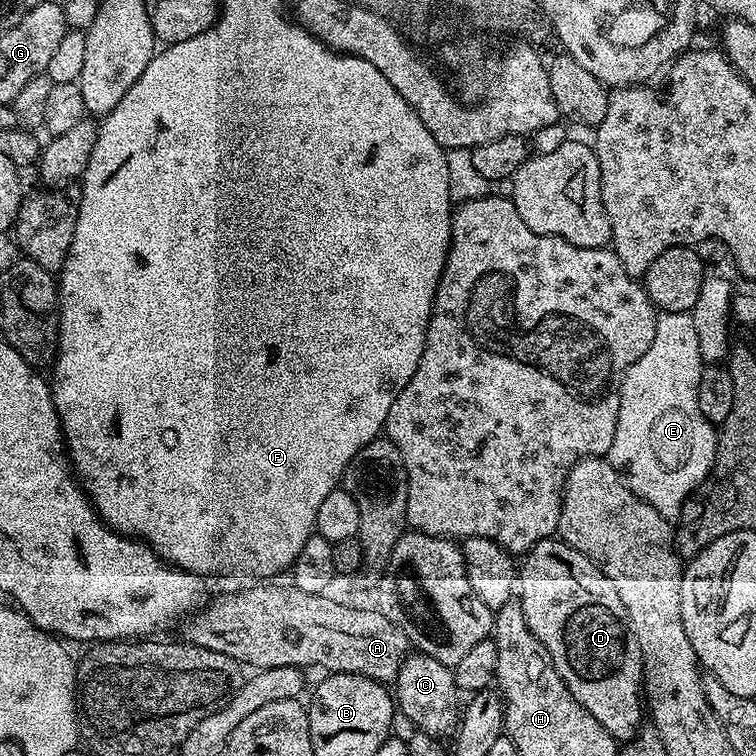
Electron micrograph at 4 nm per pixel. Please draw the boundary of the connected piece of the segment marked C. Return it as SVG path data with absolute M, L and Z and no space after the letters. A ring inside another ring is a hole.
M413 651L405 656L394 681L394 704L413 725L413 729L437 738L451 737L462 715L462 693L456 687L452 669L438 658L430 658L425 652ZM461 699L461 700L460 700Z

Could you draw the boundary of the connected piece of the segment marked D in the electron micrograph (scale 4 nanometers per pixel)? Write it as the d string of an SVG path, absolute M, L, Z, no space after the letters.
M559 538L539 540L523 560L518 568L518 603L526 618L526 626L534 638L542 642L554 670L558 670L562 682L566 682L577 702L594 714L594 718L598 718L617 742L632 740L642 727L640 708L642 712L644 659L628 627L628 615L618 598L618 590L614 590L614 582L610 582L600 565Z

